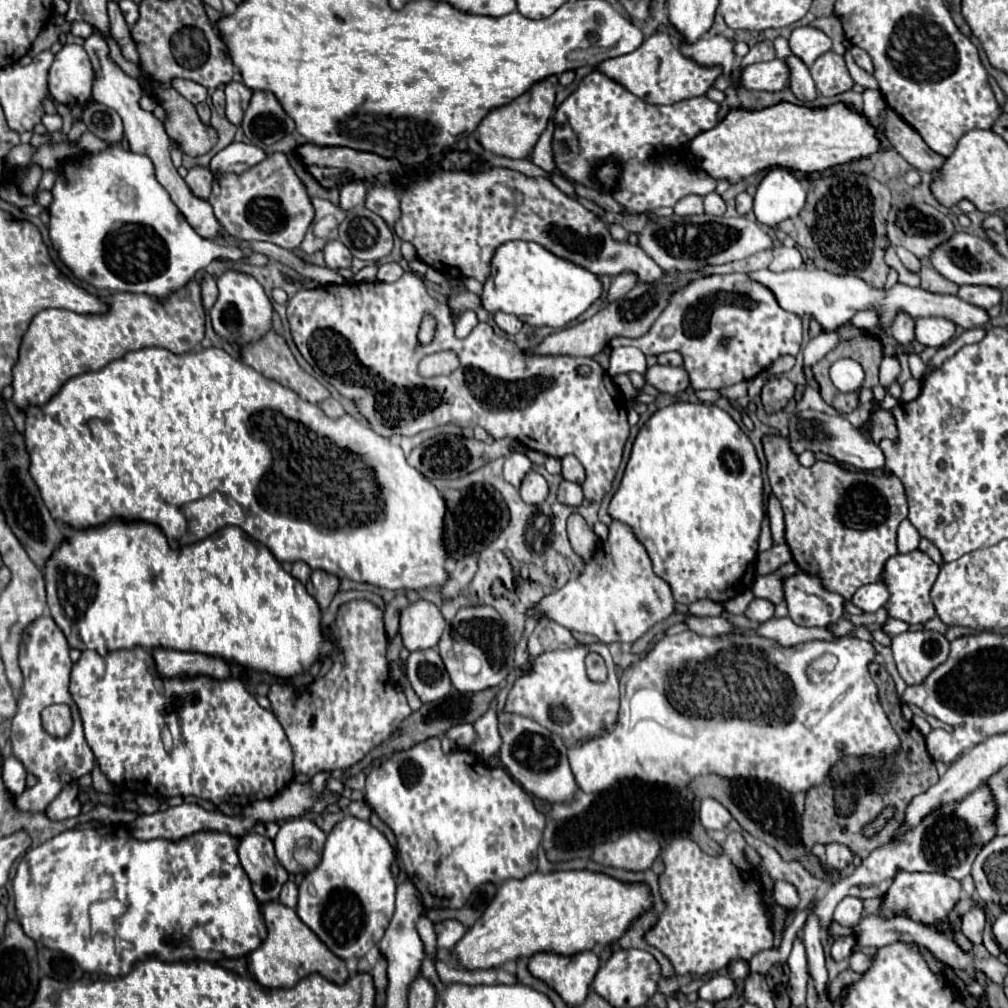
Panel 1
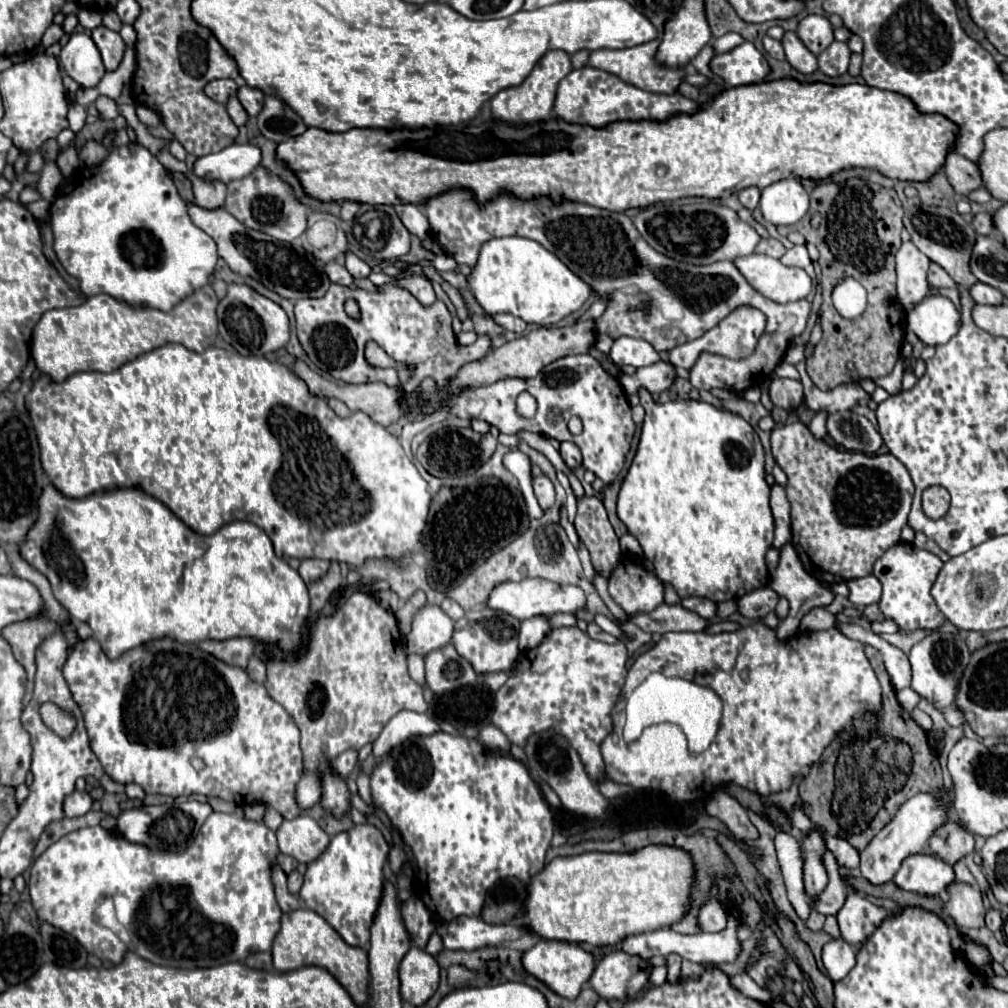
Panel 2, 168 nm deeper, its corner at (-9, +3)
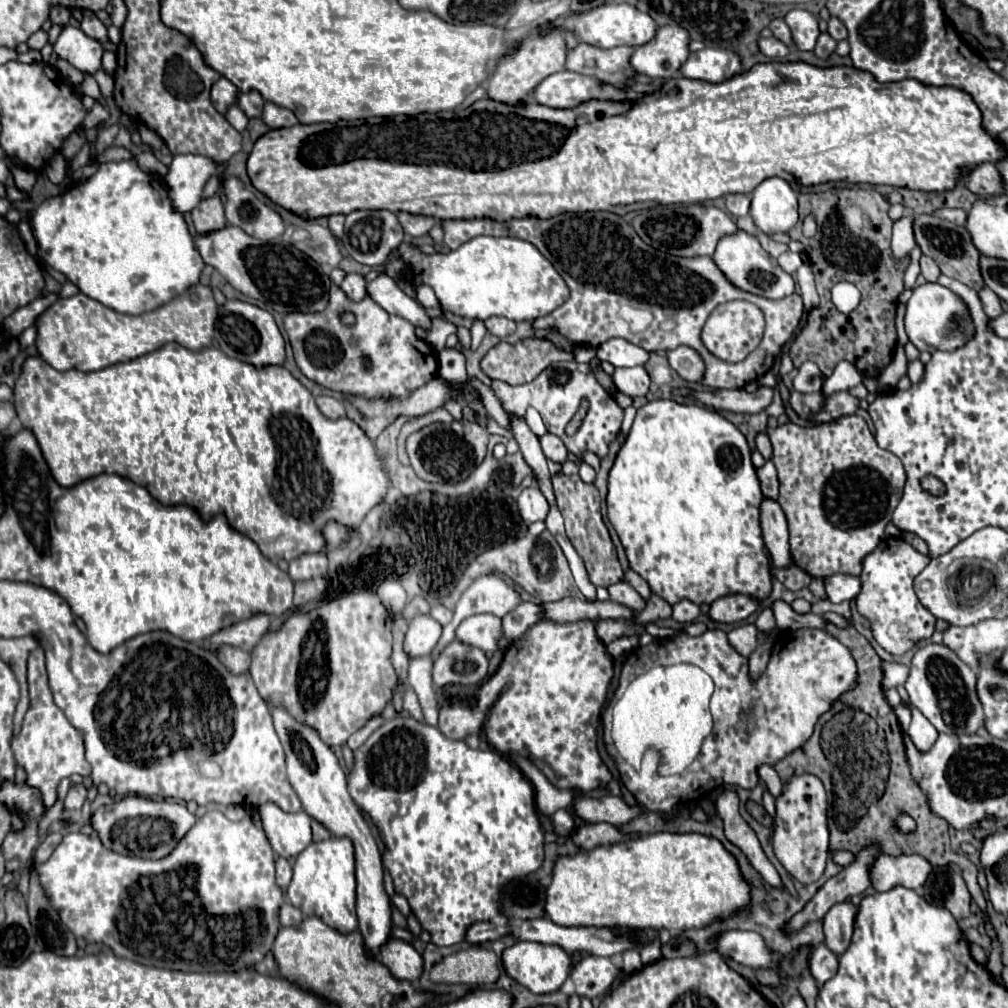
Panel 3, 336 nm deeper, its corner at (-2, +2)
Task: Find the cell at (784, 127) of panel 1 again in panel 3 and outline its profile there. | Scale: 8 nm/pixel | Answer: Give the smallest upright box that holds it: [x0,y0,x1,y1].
[248,62,1006,220]

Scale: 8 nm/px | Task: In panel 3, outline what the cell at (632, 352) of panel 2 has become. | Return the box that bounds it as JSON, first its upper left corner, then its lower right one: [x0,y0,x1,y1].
[596,338,650,366]

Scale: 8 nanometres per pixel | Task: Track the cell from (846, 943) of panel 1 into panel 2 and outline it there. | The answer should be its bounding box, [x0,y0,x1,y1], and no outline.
[823,939,855,981]

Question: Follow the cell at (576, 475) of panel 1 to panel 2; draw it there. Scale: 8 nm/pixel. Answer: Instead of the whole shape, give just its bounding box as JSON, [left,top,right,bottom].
[559,441,581,471]

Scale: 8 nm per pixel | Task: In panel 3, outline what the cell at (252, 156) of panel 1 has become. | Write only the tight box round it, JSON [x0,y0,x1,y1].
[166,154,226,212]

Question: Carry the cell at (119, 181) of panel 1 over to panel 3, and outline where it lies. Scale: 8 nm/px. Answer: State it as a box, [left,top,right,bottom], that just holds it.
[30,158,206,314]

